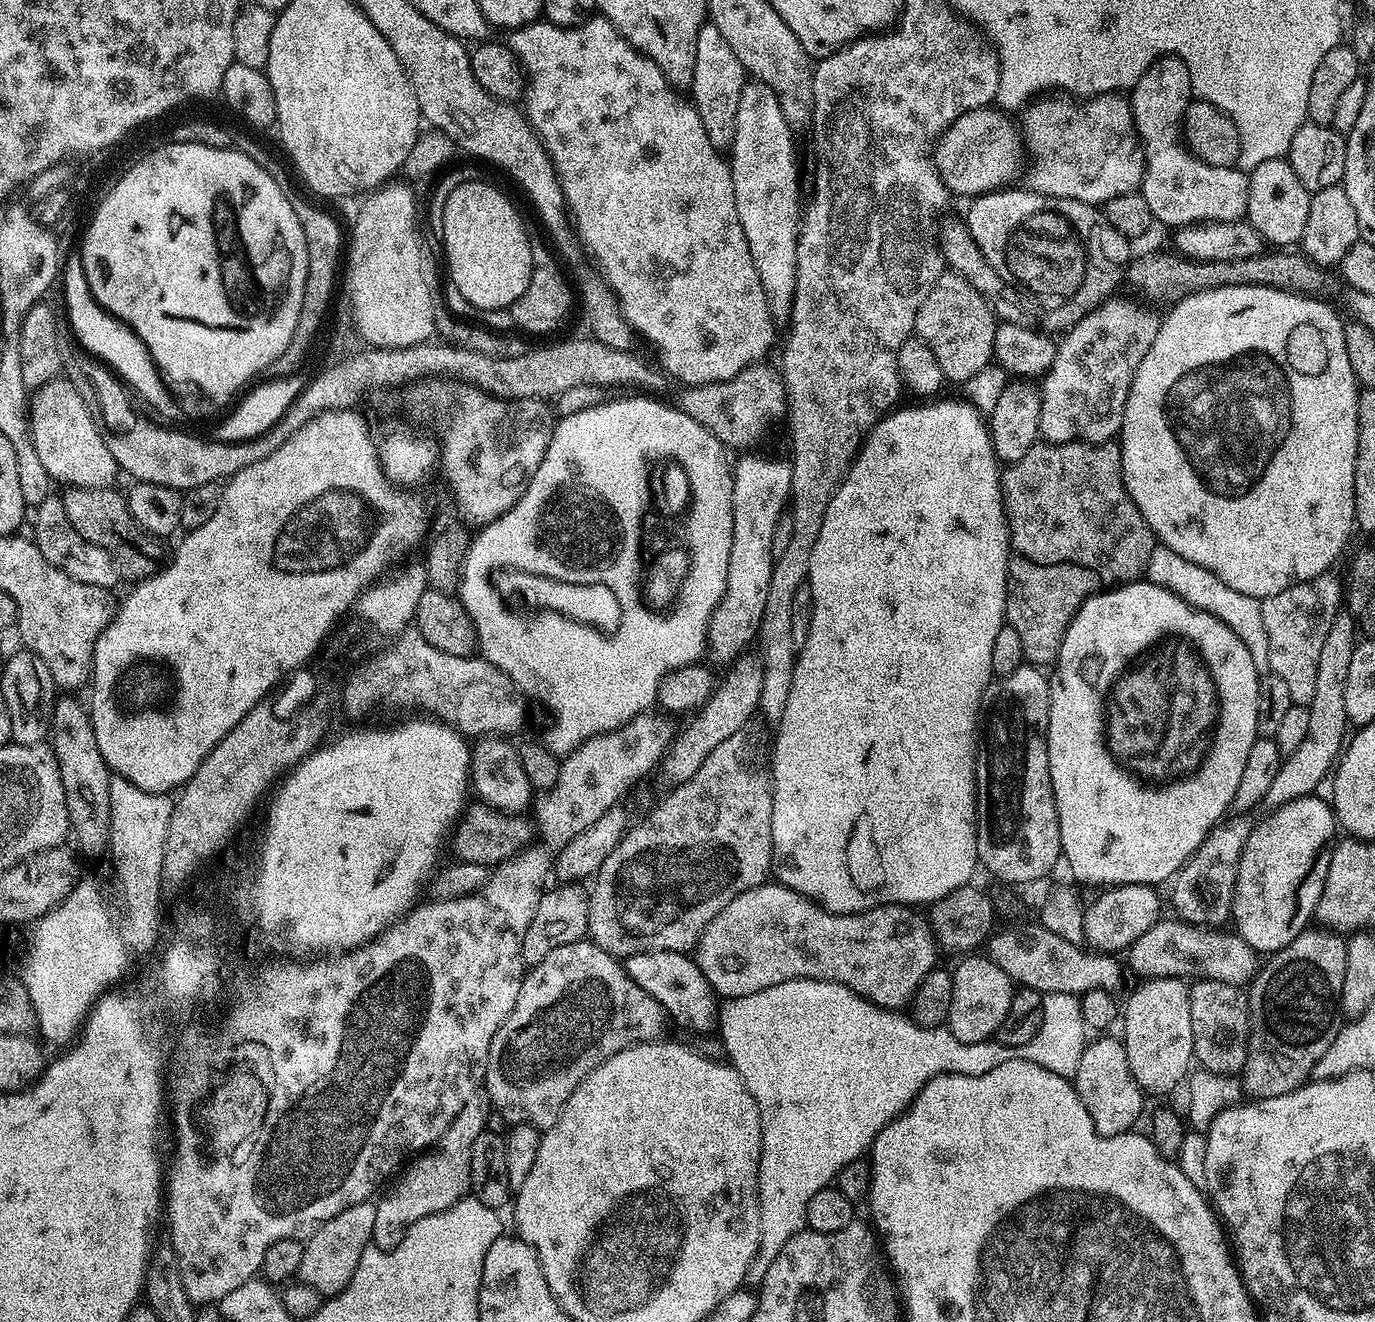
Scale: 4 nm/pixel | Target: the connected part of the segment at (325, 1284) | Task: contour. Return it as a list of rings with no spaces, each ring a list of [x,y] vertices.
[[[363,1200],[358,1202],[358,1206],[350,1206],[350,1210],[342,1210],[342,1214],[320,1225],[318,1231],[313,1232],[305,1243],[302,1266],[298,1273],[299,1283],[309,1284],[325,1298],[338,1295],[348,1285],[350,1278],[354,1278],[358,1261],[372,1244],[375,1213],[375,1203],[372,1200]]]

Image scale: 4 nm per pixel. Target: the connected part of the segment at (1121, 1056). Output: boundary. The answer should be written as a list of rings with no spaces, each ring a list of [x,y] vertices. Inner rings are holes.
[[[1101,1035],[1101,1040],[1093,1039],[1085,1044],[1074,1079],[1078,1098],[1082,1098],[1082,1106],[1086,1106],[1086,1114],[1090,1114],[1090,1122],[1094,1122],[1094,1130],[1099,1136],[1117,1136],[1132,1131],[1138,1114],[1146,1110],[1146,1096],[1138,1082],[1134,1082],[1134,1074],[1130,1074],[1123,1039],[1116,1037],[1115,1040],[1108,1035]]]

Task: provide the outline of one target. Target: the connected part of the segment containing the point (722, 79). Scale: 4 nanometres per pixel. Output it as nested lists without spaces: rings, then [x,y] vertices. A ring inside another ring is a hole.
[[[706,22],[698,30],[698,42],[694,46],[694,78],[690,89],[691,103],[696,113],[702,118],[702,126],[706,126],[706,138],[715,148],[731,149],[736,133],[736,119],[738,118],[738,102],[746,83],[746,73],[742,62],[734,58],[734,50],[726,38],[711,22]]]

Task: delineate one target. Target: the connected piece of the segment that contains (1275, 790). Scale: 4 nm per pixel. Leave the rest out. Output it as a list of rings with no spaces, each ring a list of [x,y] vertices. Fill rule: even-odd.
[[[1347,610],[1337,612],[1336,620],[1330,626],[1330,634],[1326,634],[1326,642],[1322,642],[1314,698],[1306,706],[1310,714],[1310,727],[1306,730],[1306,738],[1302,738],[1302,746],[1298,746],[1294,754],[1283,757],[1278,778],[1274,778],[1270,790],[1264,795],[1265,805],[1279,806],[1303,796],[1313,795],[1318,782],[1329,775],[1337,763],[1350,732],[1346,714],[1346,677],[1350,671],[1350,661],[1357,643],[1358,624],[1353,613]]]

